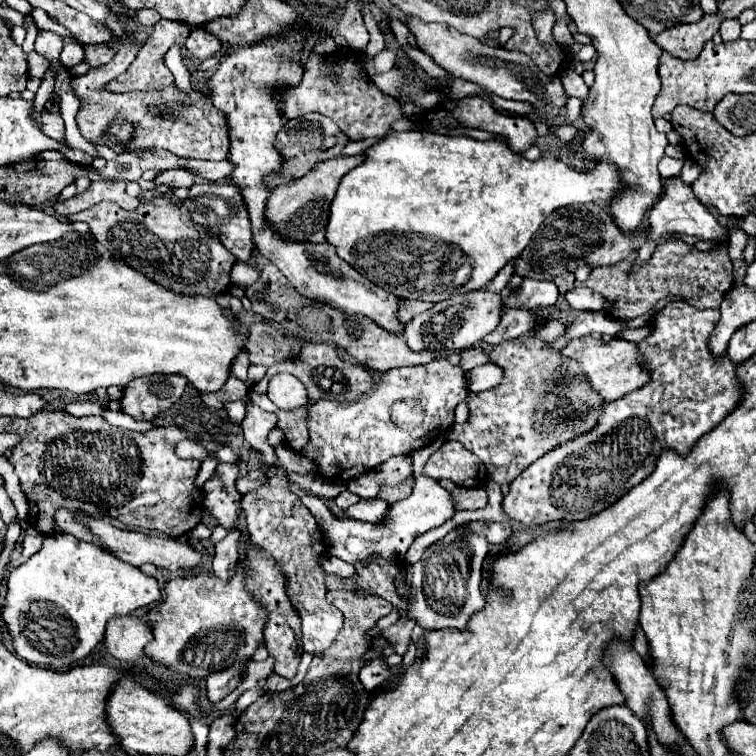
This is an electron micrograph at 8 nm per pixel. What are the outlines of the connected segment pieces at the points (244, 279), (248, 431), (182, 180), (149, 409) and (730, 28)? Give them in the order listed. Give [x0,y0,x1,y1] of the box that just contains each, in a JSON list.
[[231,261,259,287],[240,403,278,465],[154,169,194,187],[120,375,186,421],[720,19,740,41]]

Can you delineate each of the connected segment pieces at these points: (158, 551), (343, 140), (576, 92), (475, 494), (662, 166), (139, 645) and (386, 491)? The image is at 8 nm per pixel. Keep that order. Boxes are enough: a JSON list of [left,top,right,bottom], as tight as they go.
[[78,513,202,571],[264,113,348,189],[560,69,588,101],[440,480,484,509],[658,155,684,179],[106,617,152,661],[378,481,410,501]]

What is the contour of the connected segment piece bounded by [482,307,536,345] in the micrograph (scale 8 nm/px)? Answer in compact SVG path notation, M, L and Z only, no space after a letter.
M506 307L506 313L502 315L502 321L498 323L498 327L492 333L488 333L482 341L488 343L488 345L498 345L506 339L524 335L532 327L536 327L536 317L530 311Z

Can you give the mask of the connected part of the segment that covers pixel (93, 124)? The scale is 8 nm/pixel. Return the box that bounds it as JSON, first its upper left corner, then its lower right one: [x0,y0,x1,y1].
[72,15,230,161]

